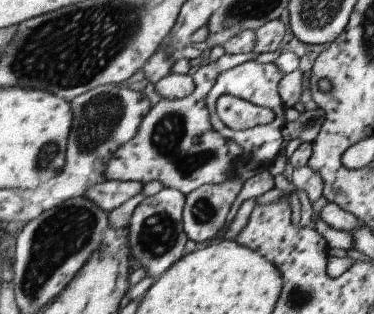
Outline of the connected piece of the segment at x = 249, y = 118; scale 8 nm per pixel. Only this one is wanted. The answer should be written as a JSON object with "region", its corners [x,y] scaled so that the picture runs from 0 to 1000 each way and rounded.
{"region":[[[594,303],[580,312],[572,334],[580,379],[615,414],[644,417],[684,398],[709,398],[730,379],[725,350],[679,338],[663,322]]]}

